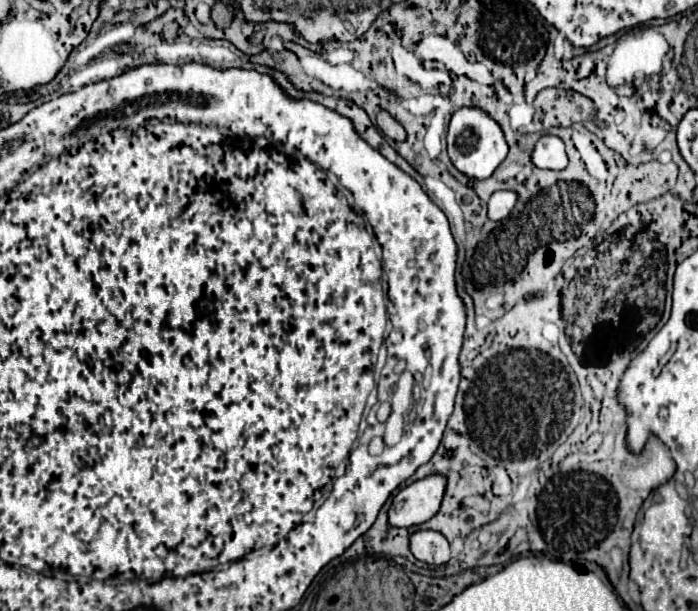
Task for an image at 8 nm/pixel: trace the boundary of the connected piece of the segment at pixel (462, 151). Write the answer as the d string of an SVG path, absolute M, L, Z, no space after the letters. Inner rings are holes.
M461 107L451 115L449 131L447 131L447 151L453 161L453 165L473 179L487 179L493 175L493 171L503 163L507 157L507 141L503 135L503 129L491 115L487 115L479 107Z

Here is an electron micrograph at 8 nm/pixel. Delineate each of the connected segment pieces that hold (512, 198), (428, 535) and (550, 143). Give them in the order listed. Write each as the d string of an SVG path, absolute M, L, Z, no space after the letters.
M495 191L487 203L489 219L493 221L507 219L507 215L511 215L511 211L515 209L517 201L519 201L519 195L515 195L515 191Z
M419 530L409 538L411 553L425 563L443 565L449 561L451 551L445 535L433 530Z
M553 135L541 137L537 141L531 159L541 169L565 169L567 167L565 145L559 137L553 137Z

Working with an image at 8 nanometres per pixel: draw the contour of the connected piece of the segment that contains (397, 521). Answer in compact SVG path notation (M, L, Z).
M427 475L403 487L395 499L405 499L401 509L389 509L389 523L393 527L411 527L429 521L441 507L447 489L445 475Z

